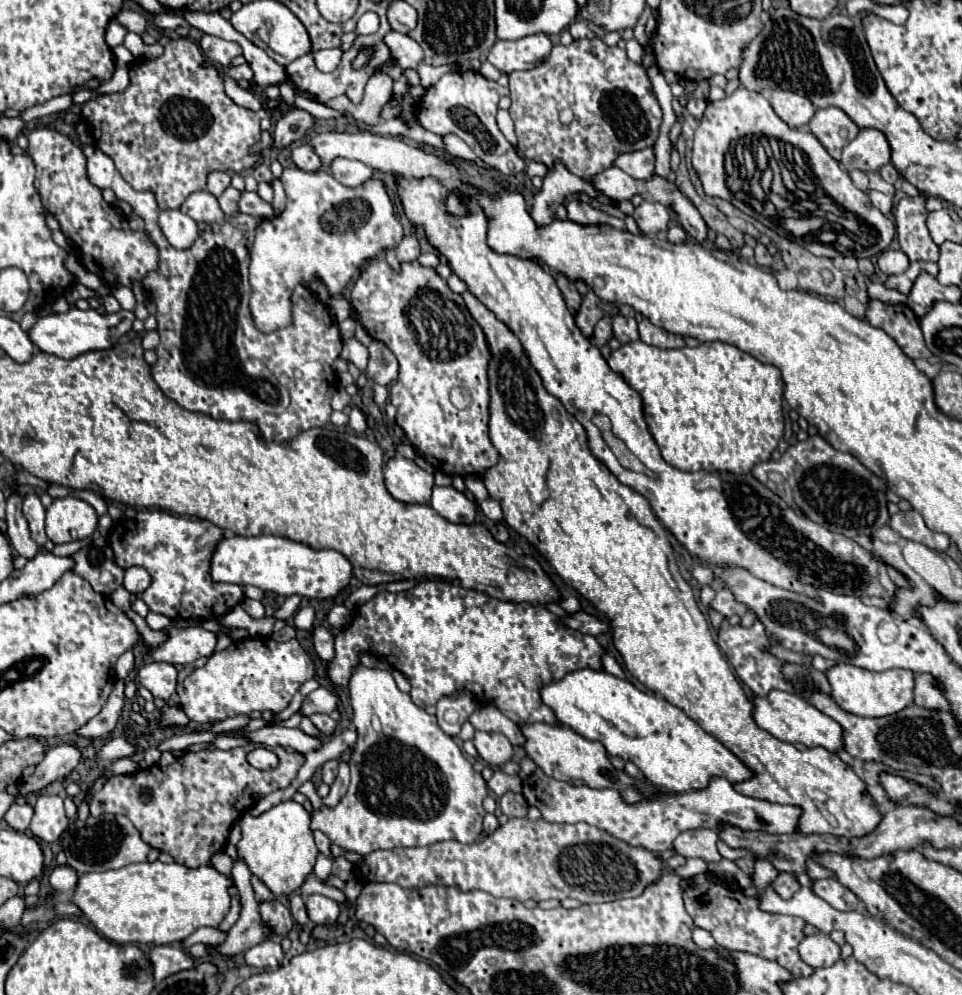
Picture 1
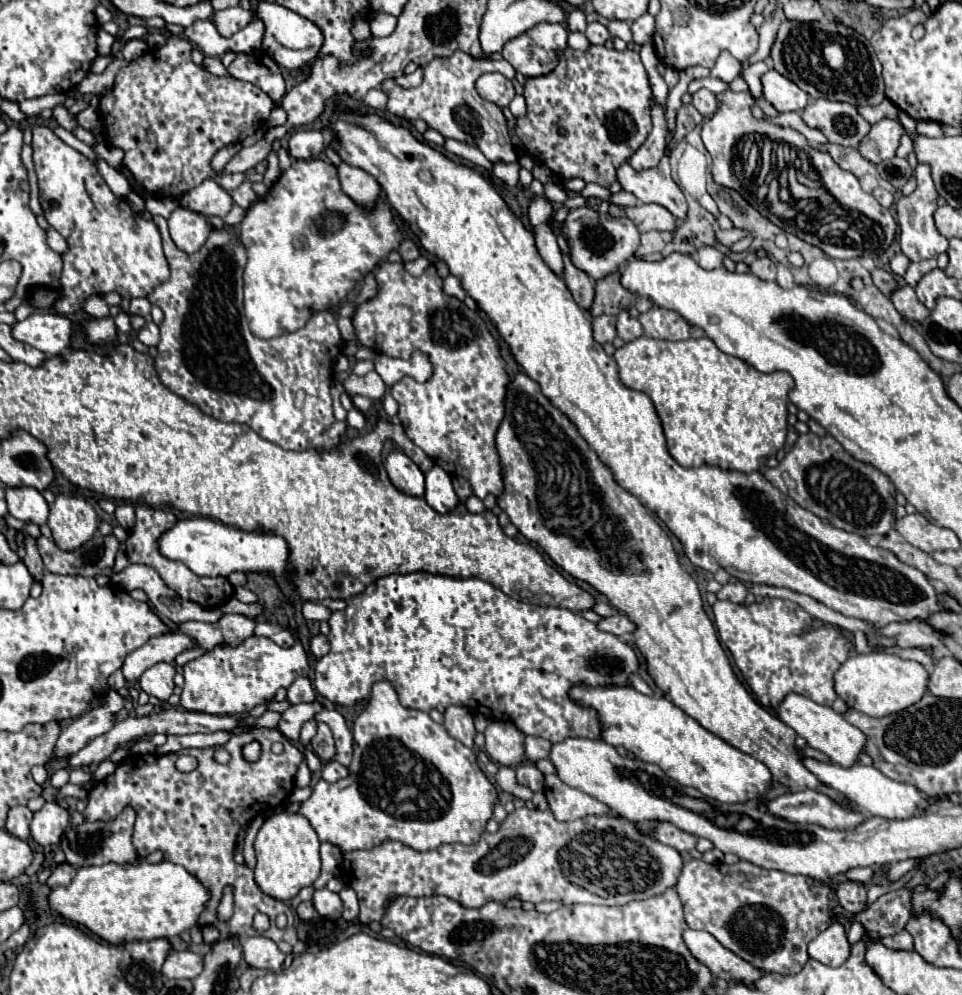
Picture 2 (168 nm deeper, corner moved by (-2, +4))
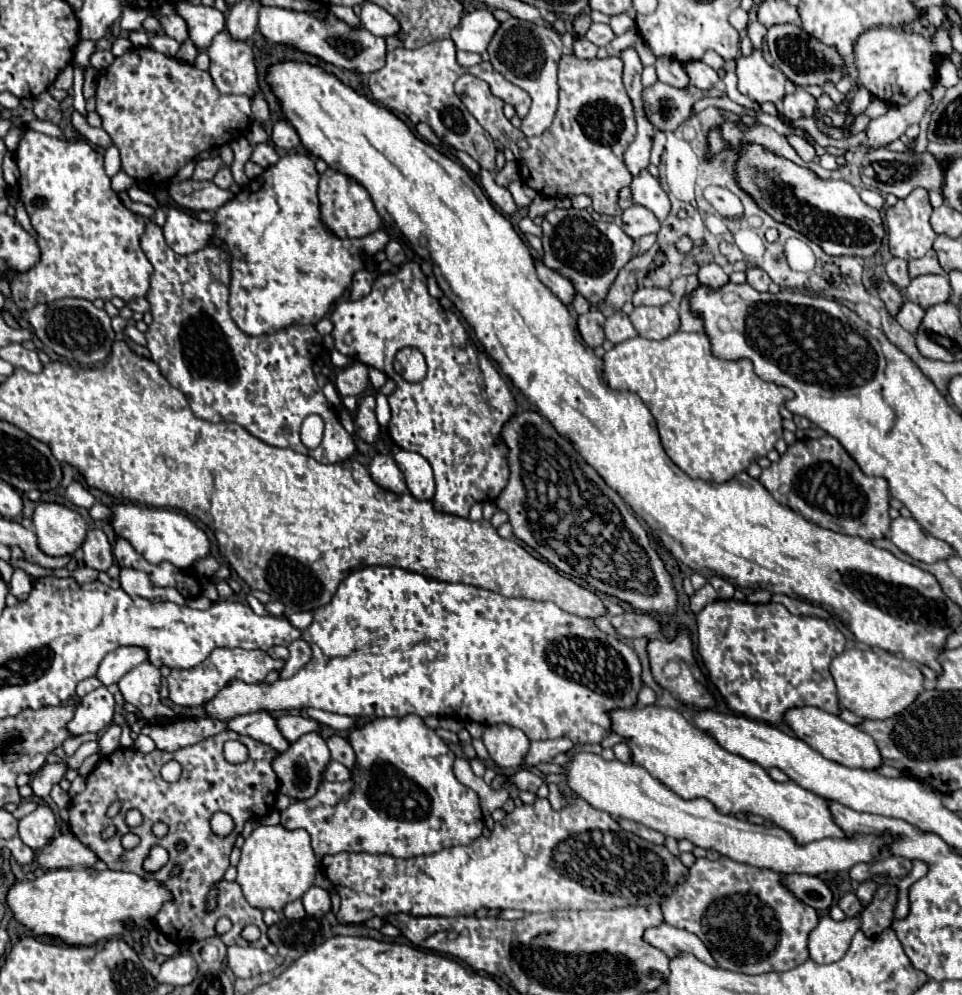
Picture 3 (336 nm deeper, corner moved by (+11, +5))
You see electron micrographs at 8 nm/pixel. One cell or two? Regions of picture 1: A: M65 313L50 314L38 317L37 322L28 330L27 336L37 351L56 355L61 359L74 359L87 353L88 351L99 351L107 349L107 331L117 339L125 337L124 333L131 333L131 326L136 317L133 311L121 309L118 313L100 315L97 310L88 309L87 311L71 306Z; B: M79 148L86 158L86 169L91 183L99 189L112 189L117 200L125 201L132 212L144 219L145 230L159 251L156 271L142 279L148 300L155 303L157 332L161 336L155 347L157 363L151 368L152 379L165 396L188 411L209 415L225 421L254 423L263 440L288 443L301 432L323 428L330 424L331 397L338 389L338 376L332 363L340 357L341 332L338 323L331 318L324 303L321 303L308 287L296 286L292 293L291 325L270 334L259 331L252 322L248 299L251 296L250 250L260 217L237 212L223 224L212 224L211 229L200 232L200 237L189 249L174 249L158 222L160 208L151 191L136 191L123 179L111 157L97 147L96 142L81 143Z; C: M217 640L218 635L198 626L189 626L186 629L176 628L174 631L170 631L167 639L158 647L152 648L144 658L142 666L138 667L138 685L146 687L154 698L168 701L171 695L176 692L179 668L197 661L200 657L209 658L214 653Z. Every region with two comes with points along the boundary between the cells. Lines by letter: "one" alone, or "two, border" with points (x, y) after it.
A: one
B: one
C: two, border (144, 662), (169, 662), (179, 667)

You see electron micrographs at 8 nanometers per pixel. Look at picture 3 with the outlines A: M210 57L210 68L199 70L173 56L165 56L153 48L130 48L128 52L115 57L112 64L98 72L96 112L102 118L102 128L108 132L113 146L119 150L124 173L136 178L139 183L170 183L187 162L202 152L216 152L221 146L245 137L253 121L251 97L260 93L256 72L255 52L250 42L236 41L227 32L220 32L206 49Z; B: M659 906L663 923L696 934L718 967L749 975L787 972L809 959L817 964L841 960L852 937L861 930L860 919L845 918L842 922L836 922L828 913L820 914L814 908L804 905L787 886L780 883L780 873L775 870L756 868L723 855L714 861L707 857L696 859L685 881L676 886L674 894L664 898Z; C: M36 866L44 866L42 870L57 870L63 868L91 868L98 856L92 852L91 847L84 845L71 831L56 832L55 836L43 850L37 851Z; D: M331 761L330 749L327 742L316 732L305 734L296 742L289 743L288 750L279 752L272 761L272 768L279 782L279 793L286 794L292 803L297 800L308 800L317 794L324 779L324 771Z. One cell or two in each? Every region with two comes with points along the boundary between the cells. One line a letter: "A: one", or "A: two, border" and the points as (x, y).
A: two, border (207, 70), (213, 85), (221, 93), (244, 94), (250, 97)
B: two, border (820, 914), (818, 923), (808, 936), (807, 947), (810, 958)
C: one
D: one

